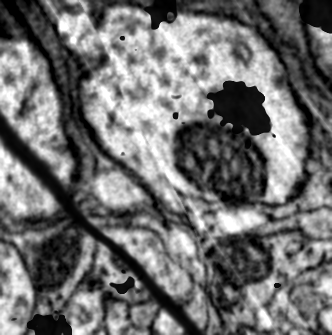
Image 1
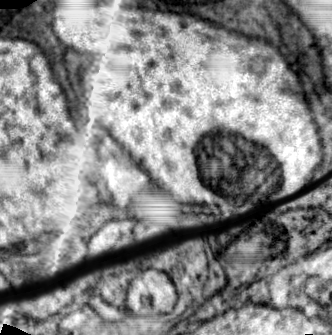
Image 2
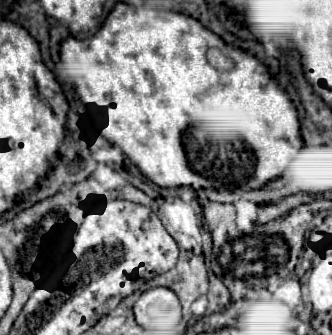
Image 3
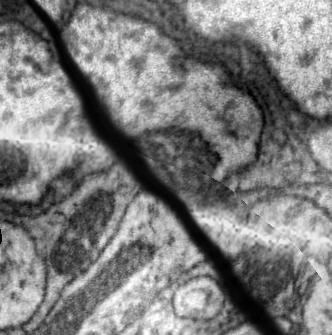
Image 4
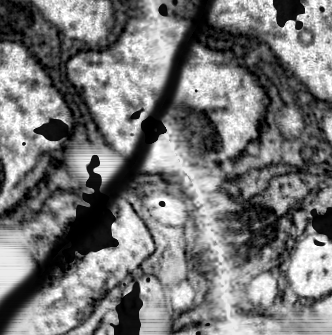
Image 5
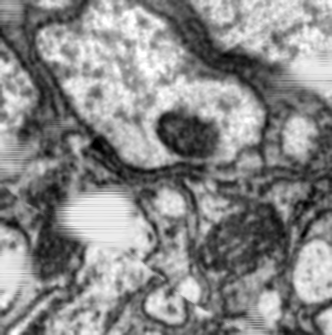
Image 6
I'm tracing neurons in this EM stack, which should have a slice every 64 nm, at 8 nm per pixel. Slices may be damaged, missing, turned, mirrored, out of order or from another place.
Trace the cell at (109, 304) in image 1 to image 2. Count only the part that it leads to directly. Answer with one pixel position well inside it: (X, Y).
(107, 312)

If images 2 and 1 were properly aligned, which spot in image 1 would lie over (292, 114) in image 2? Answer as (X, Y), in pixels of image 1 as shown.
(269, 103)

